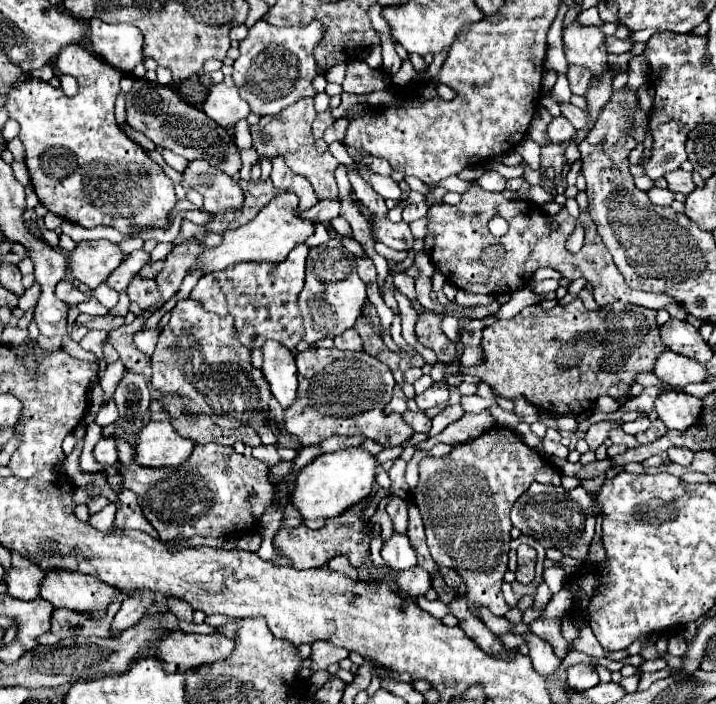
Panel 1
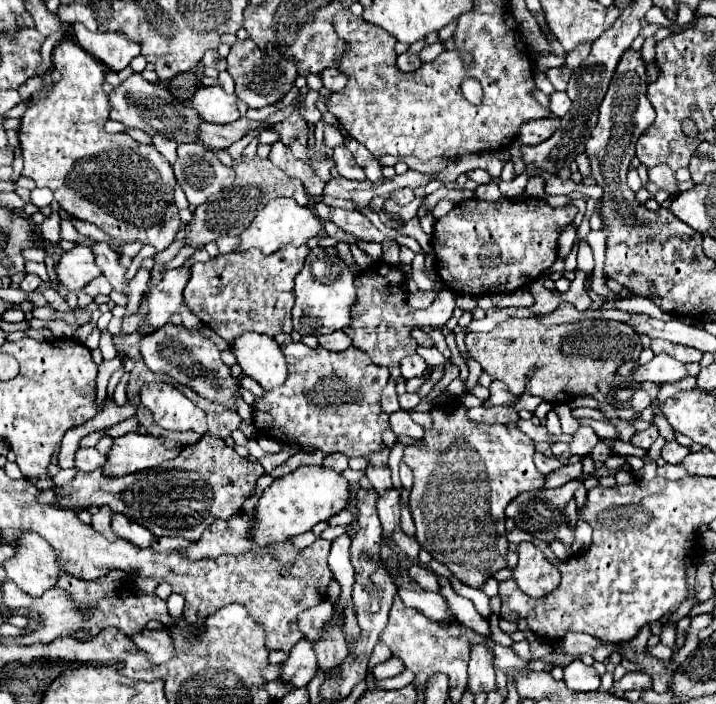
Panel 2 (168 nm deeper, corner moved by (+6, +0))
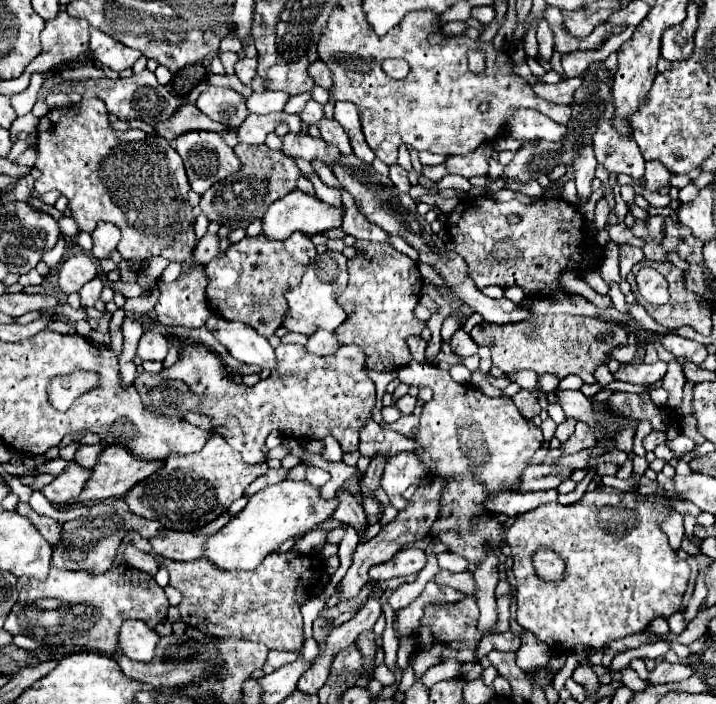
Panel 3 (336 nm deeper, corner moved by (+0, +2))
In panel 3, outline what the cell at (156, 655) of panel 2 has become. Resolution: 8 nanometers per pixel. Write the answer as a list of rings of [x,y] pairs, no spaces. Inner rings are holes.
[[[125,620],[119,630],[119,644],[123,646],[127,658],[149,662],[155,656],[155,646],[159,642],[159,634],[145,626],[141,620]]]

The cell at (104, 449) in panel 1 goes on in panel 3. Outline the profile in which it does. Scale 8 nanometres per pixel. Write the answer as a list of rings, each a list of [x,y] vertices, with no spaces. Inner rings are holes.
[[[79,446],[75,452],[75,462],[83,468],[93,468],[97,464],[97,456],[101,454],[103,446]]]

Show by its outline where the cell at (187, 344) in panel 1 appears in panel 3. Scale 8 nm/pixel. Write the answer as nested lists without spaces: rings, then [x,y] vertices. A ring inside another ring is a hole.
[[[153,330],[143,332],[143,336],[139,340],[139,348],[137,348],[137,356],[141,360],[163,362],[167,352],[169,352],[169,338],[167,336],[163,336],[159,332],[153,332]]]

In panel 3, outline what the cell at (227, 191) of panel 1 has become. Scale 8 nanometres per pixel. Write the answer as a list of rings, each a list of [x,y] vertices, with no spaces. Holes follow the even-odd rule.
[[[193,130],[193,132],[181,134],[173,142],[173,148],[183,158],[191,190],[197,192],[197,194],[207,192],[215,182],[225,180],[225,176],[231,176],[239,168],[237,154],[225,144],[225,140],[221,138],[221,134],[217,134],[217,132],[197,132],[197,130]]]

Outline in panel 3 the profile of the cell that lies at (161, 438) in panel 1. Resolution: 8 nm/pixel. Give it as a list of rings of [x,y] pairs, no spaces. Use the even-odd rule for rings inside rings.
[[[109,444],[103,448],[99,462],[93,466],[93,476],[87,480],[85,490],[75,498],[75,502],[123,496],[133,484],[145,480],[163,464],[165,460],[141,460],[127,448]]]

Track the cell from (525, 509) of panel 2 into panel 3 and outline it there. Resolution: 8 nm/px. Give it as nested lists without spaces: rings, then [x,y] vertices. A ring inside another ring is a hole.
[[[543,490],[543,492],[501,492],[497,496],[493,496],[485,508],[489,512],[497,512],[497,514],[507,514],[511,518],[529,512],[545,502],[555,502],[559,496],[557,490]]]

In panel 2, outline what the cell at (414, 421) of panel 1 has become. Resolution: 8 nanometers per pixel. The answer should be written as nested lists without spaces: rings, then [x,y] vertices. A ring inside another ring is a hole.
[[[399,410],[399,412],[395,412],[395,414],[389,416],[389,426],[391,426],[391,430],[397,436],[405,434],[405,436],[411,436],[415,440],[419,440],[423,436],[423,428],[417,422],[411,420],[409,412],[403,412],[403,410]]]

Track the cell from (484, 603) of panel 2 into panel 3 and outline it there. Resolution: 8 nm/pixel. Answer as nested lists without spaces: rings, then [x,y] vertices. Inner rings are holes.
[[[445,552],[437,555],[437,561],[440,569],[446,569],[451,572],[462,572],[468,568],[468,562],[458,556],[458,562],[455,562],[455,555]]]

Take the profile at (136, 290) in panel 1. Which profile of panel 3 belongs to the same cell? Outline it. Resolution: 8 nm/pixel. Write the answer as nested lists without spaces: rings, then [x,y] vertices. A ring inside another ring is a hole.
[[[101,222],[97,224],[97,228],[93,230],[93,256],[99,258],[99,260],[107,260],[111,250],[117,248],[119,244],[119,228],[115,224],[109,224],[109,222]]]

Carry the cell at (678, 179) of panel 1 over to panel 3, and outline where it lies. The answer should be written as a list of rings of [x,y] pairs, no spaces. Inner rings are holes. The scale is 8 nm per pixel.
[[[645,162],[645,178],[647,178],[645,184],[647,190],[659,190],[663,186],[671,186],[669,184],[671,172],[661,162]]]

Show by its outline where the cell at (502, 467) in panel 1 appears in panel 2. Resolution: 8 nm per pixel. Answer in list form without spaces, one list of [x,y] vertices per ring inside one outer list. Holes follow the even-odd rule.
[[[447,402],[431,410],[433,424],[425,430],[421,444],[407,444],[403,462],[413,470],[415,484],[411,488],[409,510],[417,528],[417,542],[429,550],[435,560],[445,564],[463,584],[481,588],[497,570],[507,568],[509,542],[505,538],[505,506],[521,492],[543,488],[545,476],[535,468],[535,442],[519,430],[517,424],[477,424],[467,416],[467,408],[459,402]]]

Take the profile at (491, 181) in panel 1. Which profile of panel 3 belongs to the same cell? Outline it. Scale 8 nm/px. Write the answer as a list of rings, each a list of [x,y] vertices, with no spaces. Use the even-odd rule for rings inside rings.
[[[481,146],[469,156],[449,156],[447,158],[447,168],[451,174],[459,174],[465,178],[471,176],[487,176],[489,174],[489,158],[491,158],[491,148]]]

